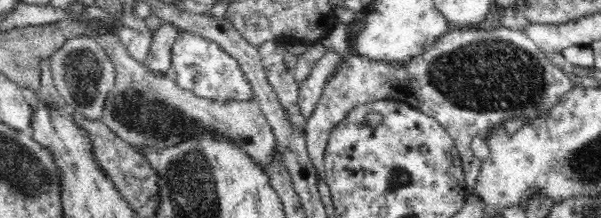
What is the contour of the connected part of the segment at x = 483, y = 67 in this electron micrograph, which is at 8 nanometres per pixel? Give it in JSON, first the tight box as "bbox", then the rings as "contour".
{"bbox":[305,27,578,188],"contour":[[[479,27],[451,28],[445,35],[437,38],[426,47],[422,54],[413,56],[408,62],[383,62],[372,60],[367,56],[347,54],[330,80],[326,83],[324,92],[318,104],[307,120],[305,126],[306,148],[316,169],[317,178],[325,176],[324,153],[327,147],[331,130],[335,124],[359,104],[374,102],[374,100],[397,100],[435,118],[453,138],[454,146],[458,149],[464,181],[468,188],[474,188],[481,171],[482,161],[478,160],[470,143],[474,136],[486,137],[499,130],[504,120],[523,118],[527,122],[548,116],[550,110],[558,102],[564,100],[566,92],[576,88],[578,84],[570,79],[569,74],[562,68],[554,66],[545,55],[545,52],[524,32],[507,27],[498,27],[486,30]]]}

